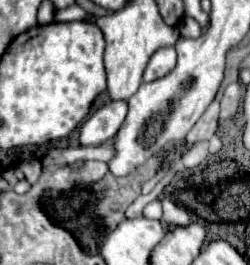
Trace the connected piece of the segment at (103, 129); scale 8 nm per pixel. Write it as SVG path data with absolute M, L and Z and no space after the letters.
M124 100L108 102L100 110L96 110L80 128L80 146L100 146L106 140L114 138L124 122L126 112L128 104Z

